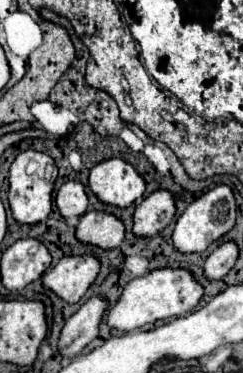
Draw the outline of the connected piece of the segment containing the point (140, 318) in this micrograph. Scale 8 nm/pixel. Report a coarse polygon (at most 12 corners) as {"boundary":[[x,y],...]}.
{"boundary":[[187,268],[133,278],[107,314],[129,332],[189,314],[203,284]]}

